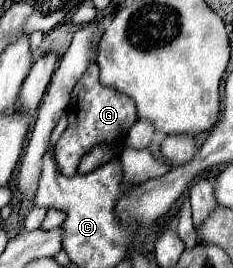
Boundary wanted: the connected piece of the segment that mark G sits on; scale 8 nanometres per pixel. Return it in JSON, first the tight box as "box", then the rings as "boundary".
{"box":[56,63,138,177],"boundary":[[[92,63],[88,67],[88,71],[78,79],[74,91],[72,91],[72,99],[68,105],[68,127],[62,133],[60,141],[56,143],[56,161],[62,167],[62,173],[72,177],[78,171],[78,163],[80,159],[96,145],[106,143],[112,145],[116,143],[120,137],[126,137],[128,129],[138,121],[138,113],[136,113],[136,105],[132,99],[128,99],[126,95],[114,91],[112,87],[104,87],[100,83],[98,77],[98,65]]]}

